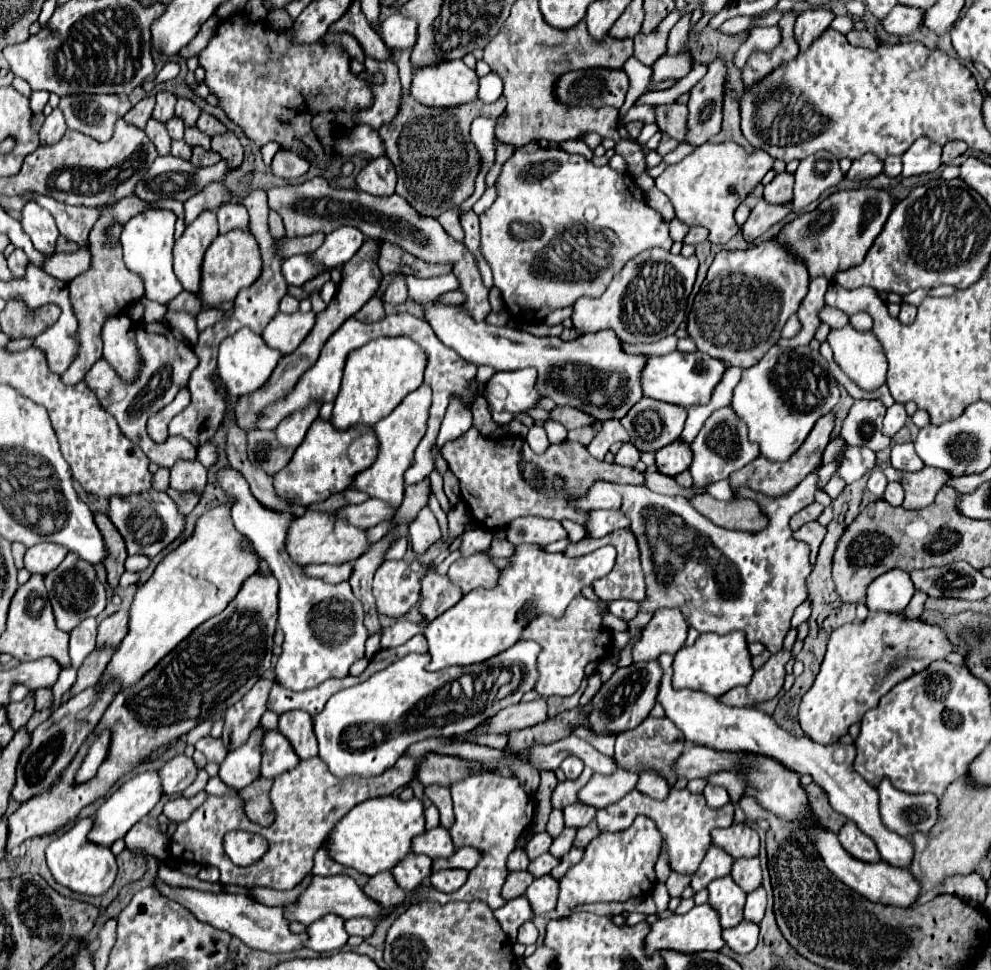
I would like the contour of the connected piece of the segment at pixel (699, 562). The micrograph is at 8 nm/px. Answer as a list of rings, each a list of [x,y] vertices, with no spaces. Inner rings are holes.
[[[815,470],[815,474],[809,474],[797,488],[793,488],[791,492],[787,492],[787,494],[783,494],[783,496],[777,496],[777,498],[763,496],[763,494],[753,492],[753,490],[749,490],[747,487],[734,489],[729,479],[720,480],[705,487],[706,493],[718,500],[728,501],[736,496],[743,499],[755,500],[755,502],[759,504],[761,514],[769,518],[767,528],[761,530],[761,532],[755,532],[755,534],[751,534],[751,532],[729,532],[729,530],[723,530],[723,528],[715,526],[711,520],[707,520],[705,516],[701,516],[701,514],[691,506],[691,502],[689,502],[687,498],[683,498],[683,496],[663,496],[663,494],[657,494],[657,492],[633,492],[633,494],[631,494],[631,492],[611,490],[611,486],[603,486],[601,482],[595,482],[585,498],[575,500],[575,506],[583,506],[585,510],[615,508],[615,510],[621,510],[621,512],[631,520],[631,532],[637,536],[639,550],[641,550],[641,564],[643,564],[643,572],[645,572],[645,580],[647,580],[647,598],[645,598],[645,602],[641,604],[641,610],[659,610],[659,608],[675,608],[675,606],[677,606],[677,608],[683,610],[683,614],[687,616],[689,624],[691,624],[695,630],[699,630],[699,632],[729,634],[729,632],[733,632],[733,630],[741,630],[741,632],[747,634],[747,642],[761,642],[771,654],[775,654],[775,652],[779,652],[779,650],[783,648],[783,640],[785,640],[785,636],[787,636],[787,632],[789,632],[789,628],[791,628],[789,620],[791,620],[791,616],[793,616],[793,610],[807,598],[807,582],[805,582],[805,580],[807,580],[807,576],[811,574],[811,566],[809,566],[809,546],[807,546],[805,542],[797,542],[797,540],[793,538],[793,532],[791,532],[791,528],[789,528],[789,520],[791,520],[793,514],[797,514],[799,510],[803,510],[805,506],[809,506],[809,504],[813,502],[813,494],[815,494],[815,490],[817,490],[817,488],[815,488],[815,482],[817,482],[817,470]]]

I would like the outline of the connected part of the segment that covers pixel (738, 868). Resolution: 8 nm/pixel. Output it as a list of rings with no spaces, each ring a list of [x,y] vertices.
[[[759,858],[735,860],[733,870],[731,870],[731,878],[745,894],[757,890],[761,886],[761,864],[759,864]]]

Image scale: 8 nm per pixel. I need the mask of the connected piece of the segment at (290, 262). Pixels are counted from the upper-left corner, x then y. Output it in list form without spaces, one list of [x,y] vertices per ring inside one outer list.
[[[343,226],[327,234],[325,242],[315,252],[291,256],[283,262],[283,276],[287,284],[301,288],[309,280],[343,266],[355,256],[363,240],[365,236],[361,230],[351,230],[351,226]]]

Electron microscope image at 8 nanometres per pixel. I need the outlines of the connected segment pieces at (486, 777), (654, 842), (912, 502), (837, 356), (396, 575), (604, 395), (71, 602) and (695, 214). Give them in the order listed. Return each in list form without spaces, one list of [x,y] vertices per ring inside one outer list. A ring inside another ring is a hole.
[[[473,774],[465,780],[459,780],[451,786],[451,798],[455,808],[455,822],[449,828],[455,846],[473,846],[481,852],[477,866],[469,872],[465,886],[461,886],[455,894],[446,894],[431,890],[431,886],[421,886],[415,894],[413,904],[419,900],[435,900],[440,904],[449,901],[483,900],[491,910],[501,908],[505,900],[501,898],[501,886],[507,878],[507,857],[515,849],[517,838],[531,828],[535,802],[521,788],[517,778],[505,778],[499,774]]]
[[[639,816],[623,834],[599,834],[583,852],[579,864],[571,866],[559,882],[559,912],[555,918],[569,918],[577,904],[589,902],[625,902],[637,896],[649,896],[655,888],[655,862],[659,858],[659,832],[655,824]]]
[[[923,468],[915,474],[903,474],[903,488],[905,488],[905,502],[901,504],[907,510],[921,510],[927,508],[937,492],[941,490],[941,486],[945,486],[945,482],[951,478],[949,474],[943,474],[943,470],[931,470],[931,468]]]
[[[851,324],[843,326],[841,329],[832,329],[827,336],[827,342],[831,344],[833,350],[833,360],[837,366],[863,390],[875,390],[881,384],[885,384],[885,374],[887,374],[887,358],[883,354],[883,348],[879,344],[873,331],[861,332],[855,330]]]
[[[387,560],[375,572],[373,596],[379,614],[401,618],[419,602],[419,576],[405,560]]]
[[[439,298],[423,304],[423,316],[439,340],[467,362],[477,366],[485,364],[495,370],[535,368],[539,372],[539,390],[543,390],[543,396],[555,400],[557,406],[573,406],[605,422],[611,418],[623,418],[627,410],[643,398],[639,390],[639,370],[643,370],[645,356],[625,354],[619,338],[615,338],[611,330],[591,336],[585,334],[571,342],[551,336],[537,338],[517,328],[475,322],[461,306],[443,304]]]
[[[69,552],[65,556],[65,560],[53,572],[45,574],[45,586],[47,586],[49,602],[53,606],[53,614],[55,614],[57,626],[61,630],[65,630],[65,632],[71,632],[85,618],[99,616],[107,606],[105,588],[99,582],[99,578],[95,574],[95,568],[89,562],[81,560],[75,552]]]
[[[705,142],[681,162],[667,166],[665,172],[655,180],[655,186],[673,202],[679,220],[683,220],[687,226],[707,228],[707,240],[711,244],[727,244],[739,232],[733,218],[737,206],[755,190],[757,184],[761,184],[771,166],[773,160],[769,154],[763,154],[763,150],[745,152],[735,142]]]

